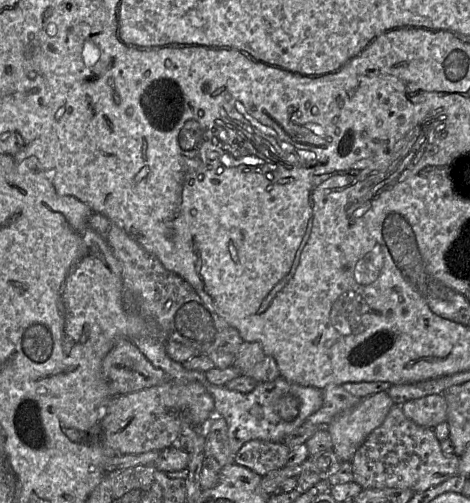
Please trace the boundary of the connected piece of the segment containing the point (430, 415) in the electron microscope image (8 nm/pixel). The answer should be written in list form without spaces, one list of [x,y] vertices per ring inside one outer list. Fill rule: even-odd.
[[[441,394],[409,400],[400,406],[405,416],[420,426],[433,429],[447,419],[447,402]]]

